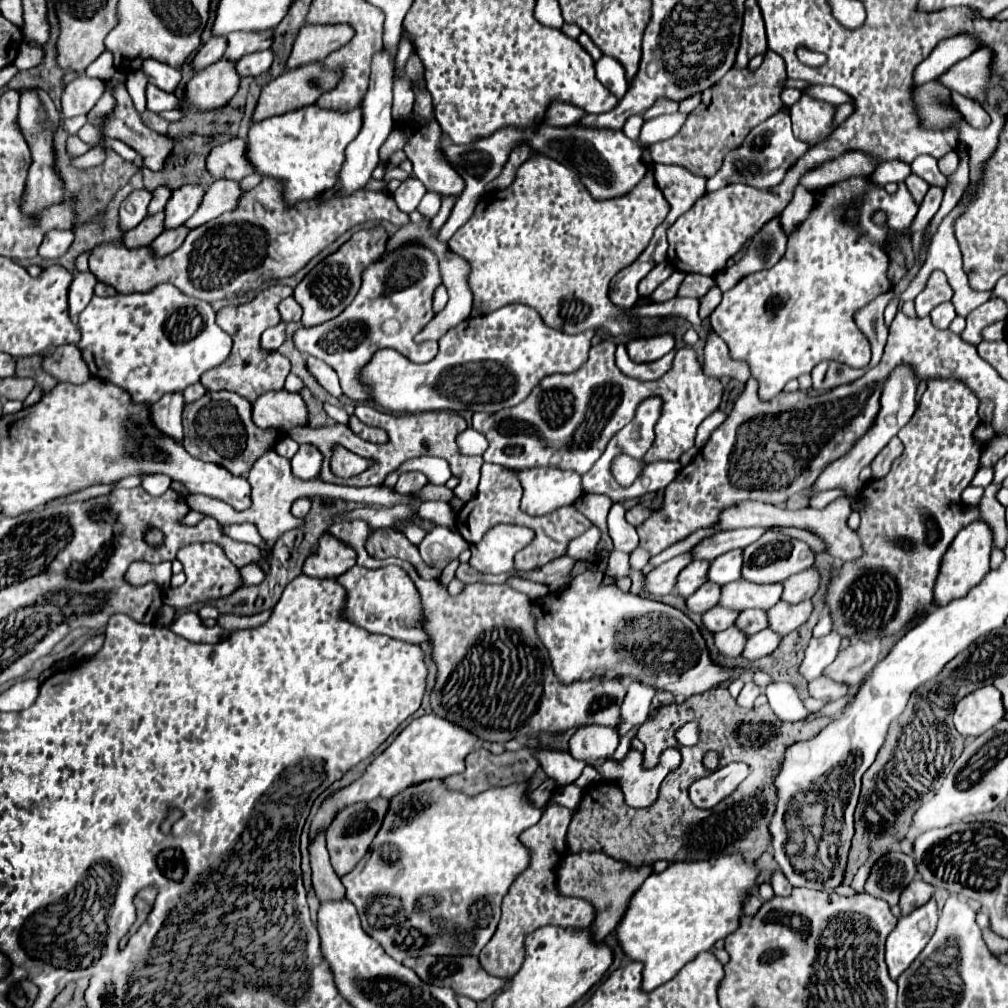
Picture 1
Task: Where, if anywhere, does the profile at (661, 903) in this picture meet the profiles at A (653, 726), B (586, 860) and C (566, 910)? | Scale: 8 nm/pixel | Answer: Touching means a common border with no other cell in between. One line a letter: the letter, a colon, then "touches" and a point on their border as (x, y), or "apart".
A: touches (715, 856)
B: touches (631, 898)
C: apart

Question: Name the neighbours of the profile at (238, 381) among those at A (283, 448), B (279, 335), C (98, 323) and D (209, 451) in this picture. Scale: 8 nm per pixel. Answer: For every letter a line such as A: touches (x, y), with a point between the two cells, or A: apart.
A: apart
B: touches (261, 336)
C: touches (229, 350)
D: touches (231, 391)

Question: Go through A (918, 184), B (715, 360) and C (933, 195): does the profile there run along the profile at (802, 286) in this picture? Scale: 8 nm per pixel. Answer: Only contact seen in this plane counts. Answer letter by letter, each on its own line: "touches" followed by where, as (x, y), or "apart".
A: touches (910, 194)
B: touches (730, 353)
C: touches (914, 217)

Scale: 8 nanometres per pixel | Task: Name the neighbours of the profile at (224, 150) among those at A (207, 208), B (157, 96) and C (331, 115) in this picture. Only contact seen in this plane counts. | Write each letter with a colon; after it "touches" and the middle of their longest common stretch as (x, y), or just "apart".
A: touches (229, 178)
B: apart
C: touches (248, 157)

